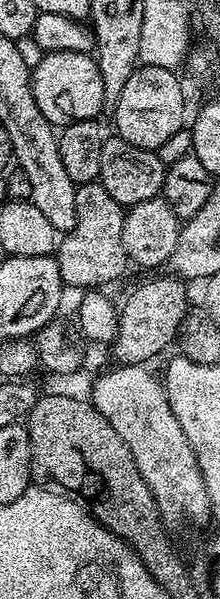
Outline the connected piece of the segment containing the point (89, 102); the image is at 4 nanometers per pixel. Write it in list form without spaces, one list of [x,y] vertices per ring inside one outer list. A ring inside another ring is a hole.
[[[48,52],[41,58],[43,60],[38,65],[33,65],[30,85],[36,98],[36,106],[40,106],[40,114],[44,114],[44,118],[48,118],[50,124],[65,126],[72,122],[101,117],[101,112],[104,112],[104,78],[100,78],[98,61],[93,55],[85,52]]]

